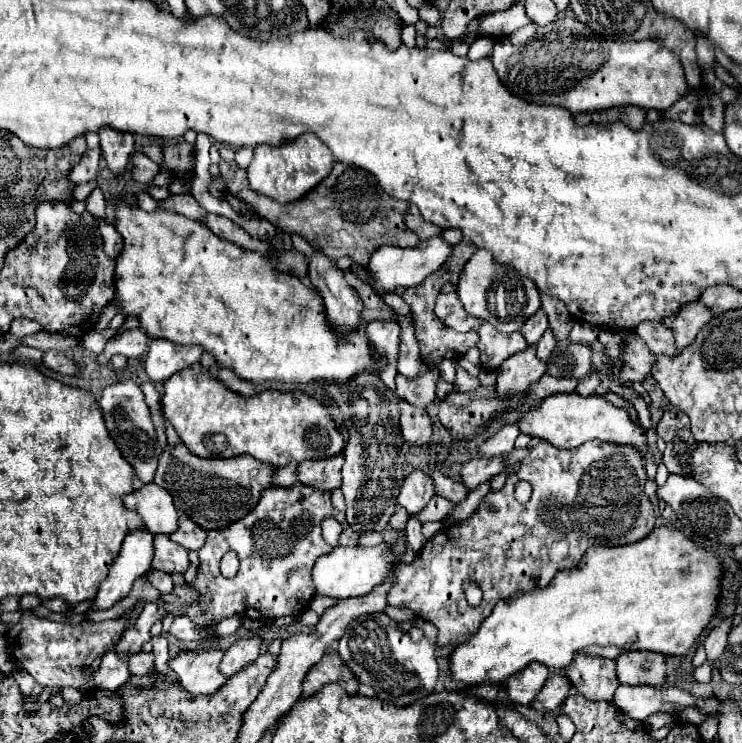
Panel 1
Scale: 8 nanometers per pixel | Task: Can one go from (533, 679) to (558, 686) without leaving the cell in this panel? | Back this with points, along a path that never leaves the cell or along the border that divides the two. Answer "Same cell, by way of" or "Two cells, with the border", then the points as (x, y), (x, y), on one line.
Two cells, with the border (530, 705), (534, 701), (534, 698), (540, 693), (540, 690), (543, 689), (545, 683), (547, 682), (547, 679), (550, 676)

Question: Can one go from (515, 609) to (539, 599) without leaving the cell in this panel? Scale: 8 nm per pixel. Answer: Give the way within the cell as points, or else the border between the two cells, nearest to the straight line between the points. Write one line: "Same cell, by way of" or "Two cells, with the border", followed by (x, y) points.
Same cell, by way of (527, 602)

